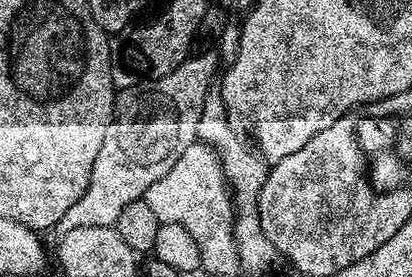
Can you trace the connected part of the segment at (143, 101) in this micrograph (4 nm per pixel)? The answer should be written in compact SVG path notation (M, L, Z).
M201 53L190 56L184 65L180 65L175 72L166 77L158 77L156 80L146 80L146 85L137 83L131 89L122 89L116 94L113 102L113 118L107 127L107 135L103 139L103 147L99 147L99 159L95 159L95 167L91 171L91 179L87 191L67 211L63 225L65 229L75 227L103 227L104 225L116 226L119 215L123 215L123 207L132 201L140 201L145 192L171 167L175 167L179 155L187 151L197 141L199 131L199 119L203 115L205 100L211 86L214 84L217 73L217 57L213 53Z

